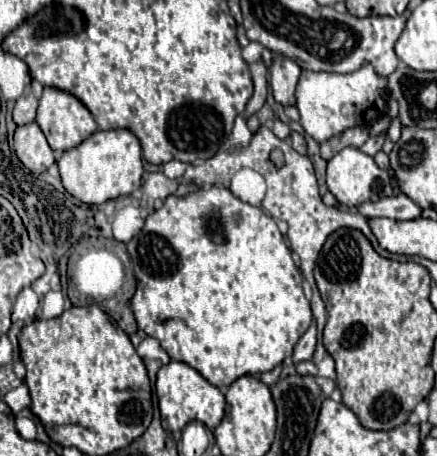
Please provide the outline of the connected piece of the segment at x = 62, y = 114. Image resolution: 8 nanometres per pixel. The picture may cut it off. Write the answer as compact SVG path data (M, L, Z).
M44 88L44 94L40 98L40 106L38 106L38 116L36 116L38 126L42 128L50 148L54 152L66 152L72 150L74 146L78 146L80 142L84 142L90 134L94 134L98 130L92 114L88 112L88 108L74 98L68 92L56 90L56 88Z

